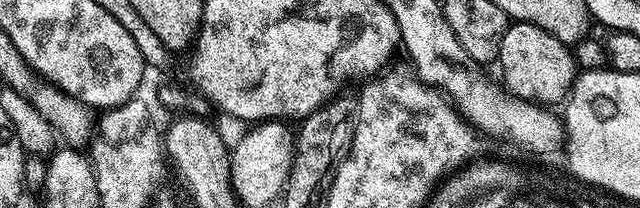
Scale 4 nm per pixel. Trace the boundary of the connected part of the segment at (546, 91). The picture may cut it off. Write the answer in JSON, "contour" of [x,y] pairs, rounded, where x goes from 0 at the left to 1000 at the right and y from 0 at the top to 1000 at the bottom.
{"contour":[[[827,101],[795,115],[791,168],[784,168],[778,298],[781,351],[788,365],[786,423],[800,462],[845,514],[867,510],[867,486],[880,490],[903,356],[894,255],[889,221],[880,216],[866,168],[847,149],[847,130],[834,130]]]}

